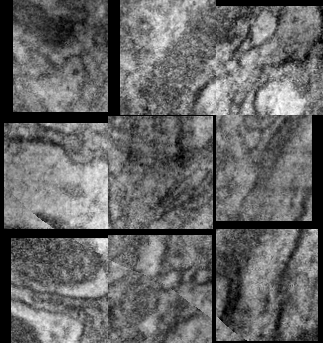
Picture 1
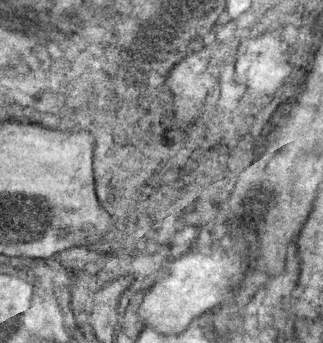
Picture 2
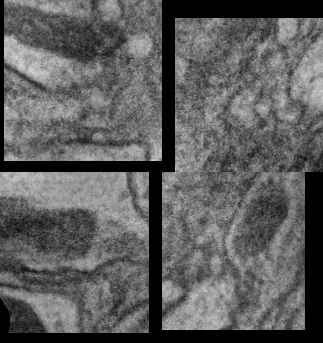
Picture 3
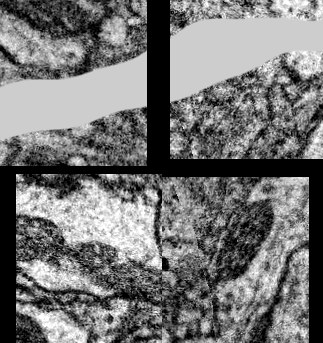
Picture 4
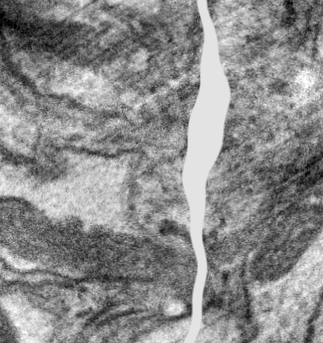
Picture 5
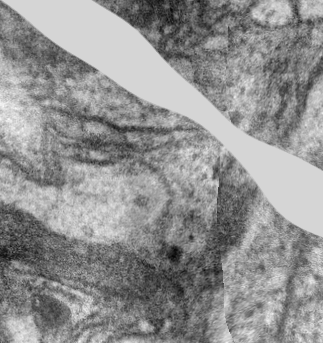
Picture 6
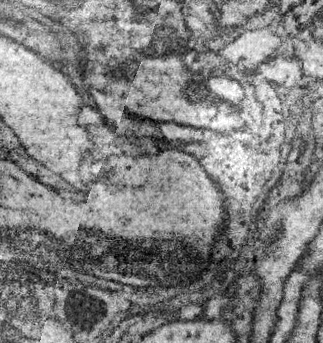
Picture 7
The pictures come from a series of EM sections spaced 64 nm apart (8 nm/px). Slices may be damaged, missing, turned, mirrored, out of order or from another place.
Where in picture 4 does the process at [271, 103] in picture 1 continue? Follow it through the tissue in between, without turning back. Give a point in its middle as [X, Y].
[301, 13]

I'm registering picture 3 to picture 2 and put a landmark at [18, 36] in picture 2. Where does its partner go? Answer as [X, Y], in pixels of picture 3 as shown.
[60, 54]

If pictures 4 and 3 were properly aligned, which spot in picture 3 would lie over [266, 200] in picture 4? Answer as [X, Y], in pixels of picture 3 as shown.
[280, 180]

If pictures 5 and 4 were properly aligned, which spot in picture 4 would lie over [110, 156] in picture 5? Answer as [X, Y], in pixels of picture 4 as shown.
[136, 191]

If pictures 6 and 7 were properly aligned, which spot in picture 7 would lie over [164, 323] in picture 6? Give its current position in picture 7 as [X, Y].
[210, 304]

